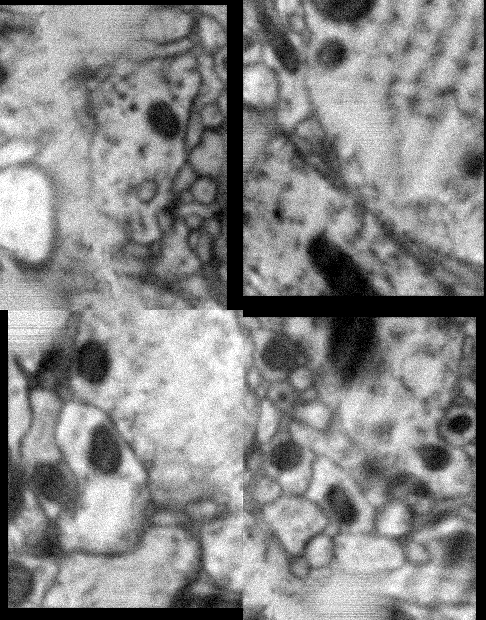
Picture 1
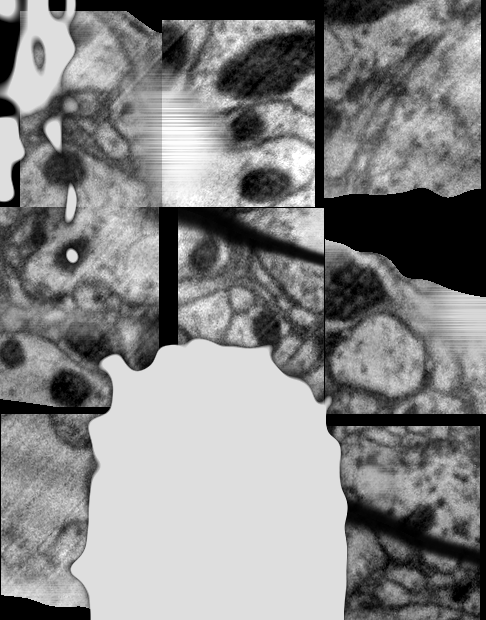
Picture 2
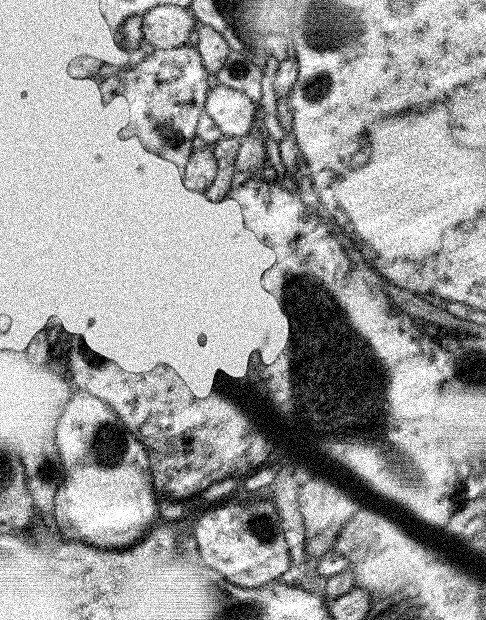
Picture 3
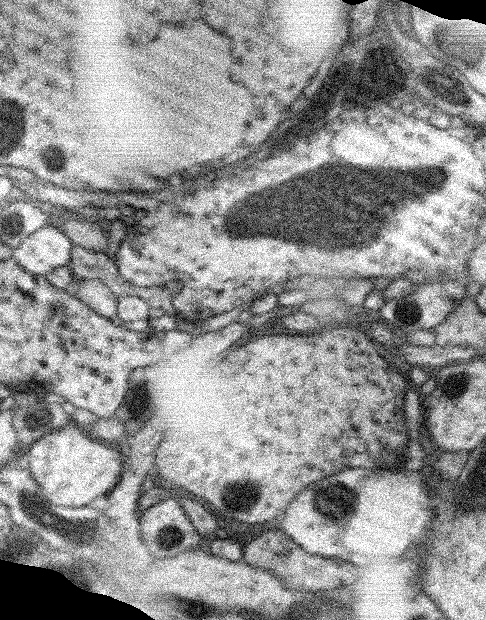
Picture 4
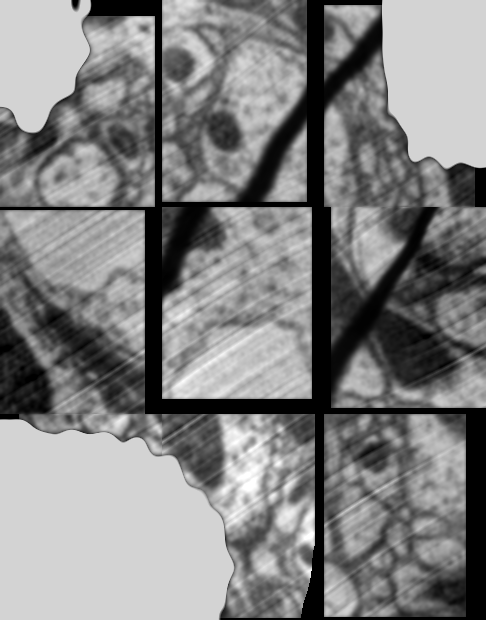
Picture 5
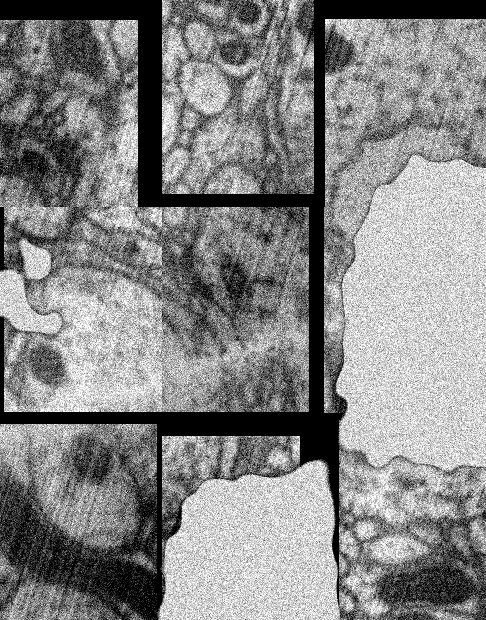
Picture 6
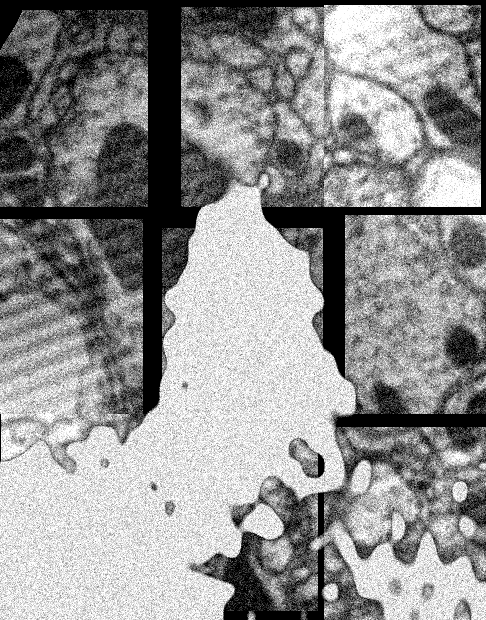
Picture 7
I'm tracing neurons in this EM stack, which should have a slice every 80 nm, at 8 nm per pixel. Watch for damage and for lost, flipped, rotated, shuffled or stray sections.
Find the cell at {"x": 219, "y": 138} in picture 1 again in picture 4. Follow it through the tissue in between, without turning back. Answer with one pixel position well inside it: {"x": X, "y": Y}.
{"x": 98, "y": 295}

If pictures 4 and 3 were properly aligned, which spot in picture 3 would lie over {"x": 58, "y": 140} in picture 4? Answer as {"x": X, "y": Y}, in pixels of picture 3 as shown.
{"x": 334, "y": 88}

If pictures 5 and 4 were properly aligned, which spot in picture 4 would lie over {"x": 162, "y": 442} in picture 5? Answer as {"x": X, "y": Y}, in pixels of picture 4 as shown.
{"x": 394, "y": 224}

